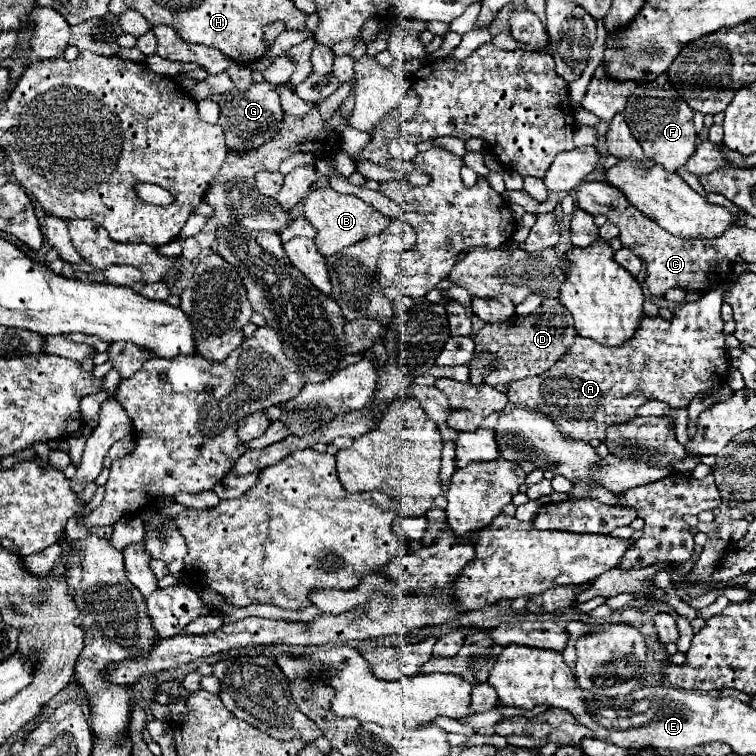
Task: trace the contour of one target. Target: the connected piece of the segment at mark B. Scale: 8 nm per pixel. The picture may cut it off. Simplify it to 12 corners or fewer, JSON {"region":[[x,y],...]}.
{"region":[[331,187],[303,215],[323,257],[385,231],[385,215]]}

